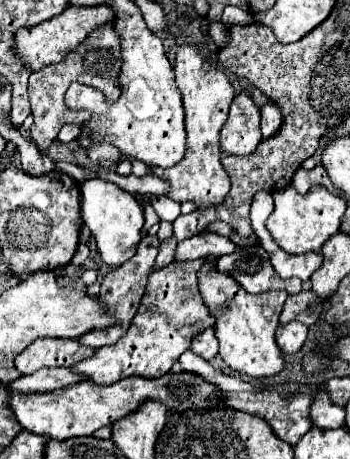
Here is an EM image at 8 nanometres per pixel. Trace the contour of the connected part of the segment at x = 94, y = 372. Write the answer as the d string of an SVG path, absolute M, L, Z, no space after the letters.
M203 259L185 263L173 261L167 267L151 273L139 311L131 321L129 331L115 345L95 349L93 357L79 361L71 369L75 369L75 373L83 375L95 385L113 385L119 379L131 375L161 377L169 373L171 365L179 359L179 355L189 349L189 343L199 333L199 329L213 327L213 317L203 305L197 289L197 271L201 265Z

